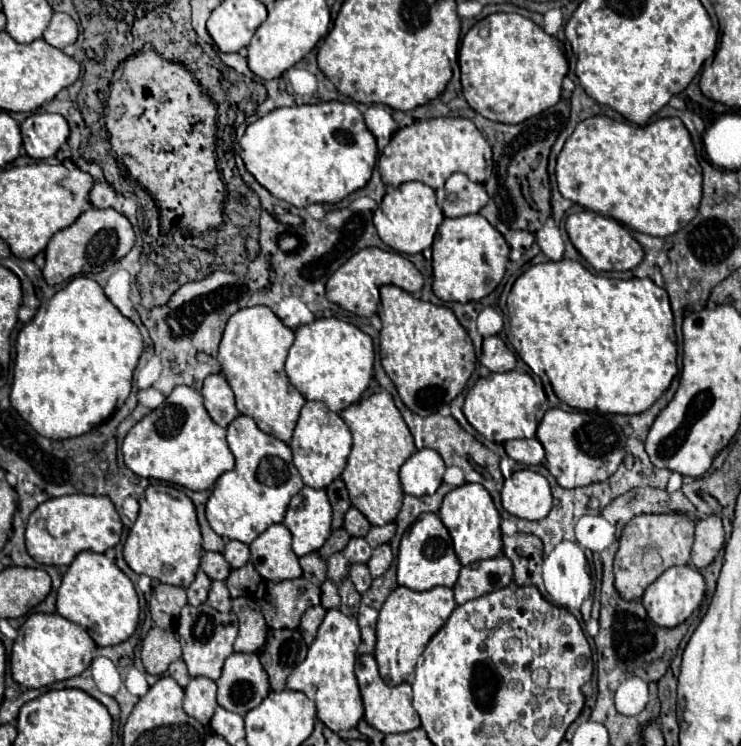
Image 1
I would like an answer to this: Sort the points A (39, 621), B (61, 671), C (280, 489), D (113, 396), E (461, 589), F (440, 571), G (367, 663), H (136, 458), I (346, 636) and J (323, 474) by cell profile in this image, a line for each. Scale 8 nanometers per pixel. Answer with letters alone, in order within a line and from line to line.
A B
C
D
E
F
G
H
I
J

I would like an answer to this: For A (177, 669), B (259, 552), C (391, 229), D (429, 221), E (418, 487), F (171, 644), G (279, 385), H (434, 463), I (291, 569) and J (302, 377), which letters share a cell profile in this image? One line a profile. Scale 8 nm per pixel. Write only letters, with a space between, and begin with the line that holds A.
A
B I
C D
E H
F
G
J

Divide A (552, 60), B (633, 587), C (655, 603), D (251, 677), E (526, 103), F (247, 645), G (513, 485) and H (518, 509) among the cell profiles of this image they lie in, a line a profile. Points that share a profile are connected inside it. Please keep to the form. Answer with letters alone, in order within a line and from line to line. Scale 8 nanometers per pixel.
A E
B
C
D
F
G H

